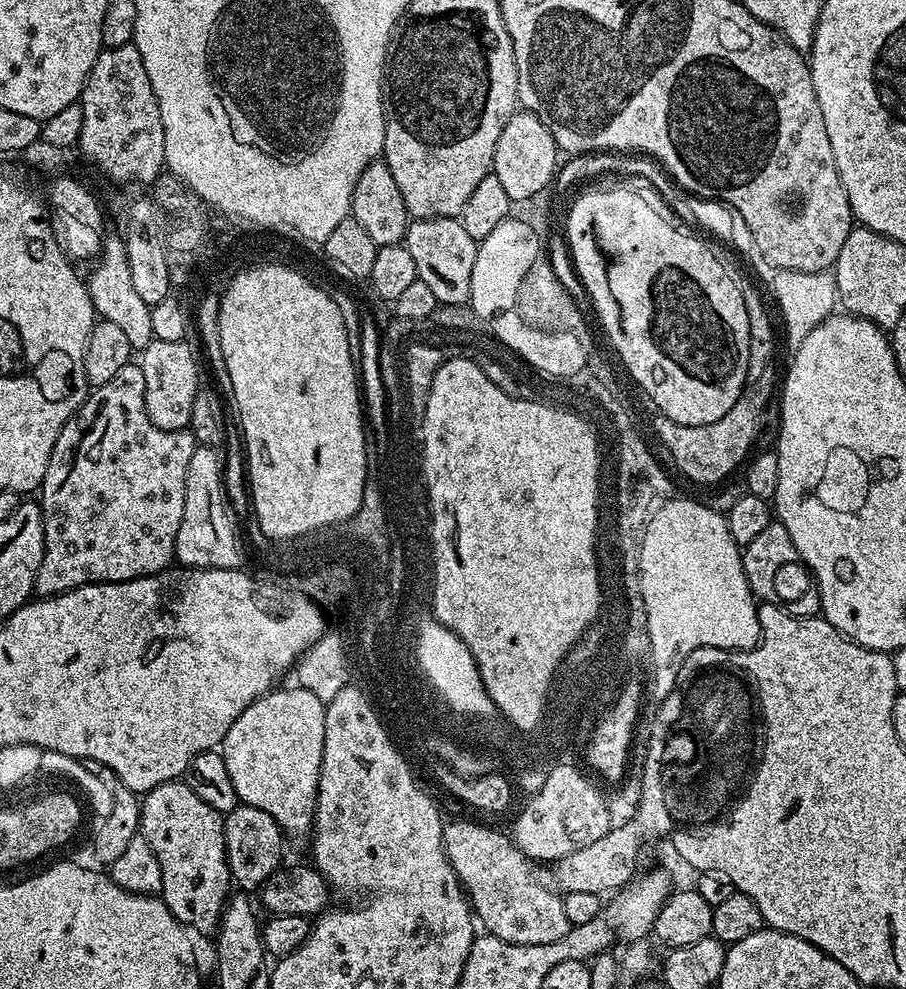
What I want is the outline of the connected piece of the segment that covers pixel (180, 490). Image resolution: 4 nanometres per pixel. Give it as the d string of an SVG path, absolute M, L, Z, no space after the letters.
M129 362L110 378L108 384L93 387L83 406L62 426L58 438L54 442L54 450L50 454L50 462L46 466L44 480L38 489L38 503L44 511L44 557L42 566L36 571L37 597L60 596L80 588L84 584L117 584L133 580L139 576L153 576L155 572L163 572L173 563L176 554L178 526L182 526L182 506L186 498L186 469L190 466L190 454L197 448L196 439L191 430L167 432L158 430L154 422L150 422L150 414L146 414L146 382L142 378L139 363Z

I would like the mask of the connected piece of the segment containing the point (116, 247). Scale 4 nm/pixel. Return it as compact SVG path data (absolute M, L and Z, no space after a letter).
M109 235L105 239L100 255L91 268L92 273L86 276L86 283L97 317L117 324L126 334L130 346L134 350L143 350L154 339L150 326L152 309L146 302L142 302L142 297L134 291L134 281L130 278L130 262L126 258L126 246L119 235Z

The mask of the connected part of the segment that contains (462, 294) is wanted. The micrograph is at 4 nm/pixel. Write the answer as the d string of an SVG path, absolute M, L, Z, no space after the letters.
M443 216L429 220L413 219L409 223L402 241L414 258L416 279L430 286L437 305L467 305L472 291L470 282L474 278L474 262L478 242L462 230L459 219Z

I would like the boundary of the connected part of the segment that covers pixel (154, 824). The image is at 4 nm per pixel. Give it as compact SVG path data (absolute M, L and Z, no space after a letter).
M171 780L143 793L139 835L150 842L162 866L162 899L174 918L193 933L215 933L230 895L224 816L206 806L186 782Z

